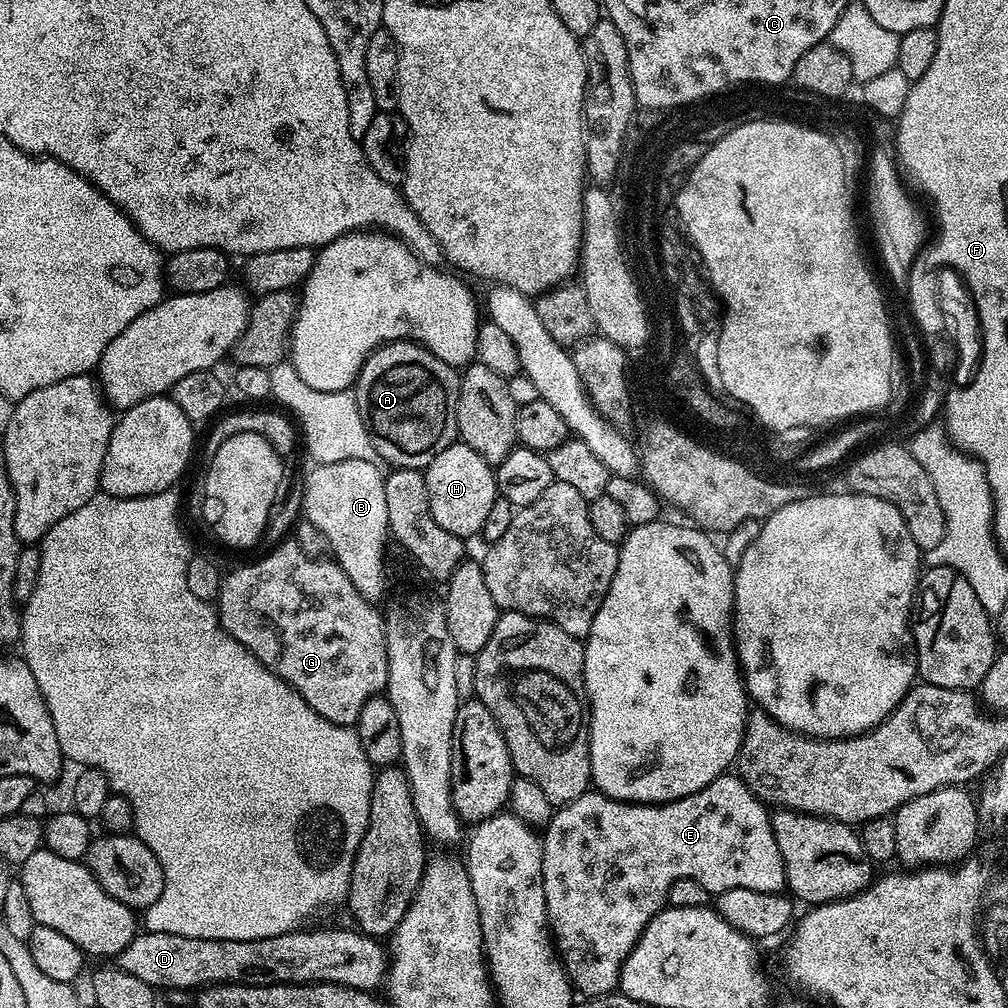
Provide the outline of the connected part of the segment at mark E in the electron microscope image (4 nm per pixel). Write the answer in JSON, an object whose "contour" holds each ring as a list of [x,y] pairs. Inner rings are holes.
{"contour":[[[736,774],[722,775],[710,786],[669,804],[627,804],[595,790],[583,792],[574,802],[553,811],[552,821],[543,829],[542,843],[550,935],[573,989],[584,998],[617,991],[620,967],[648,923],[664,911],[668,892],[679,879],[700,882],[711,894],[735,888],[784,892],[788,882],[769,809]]]}

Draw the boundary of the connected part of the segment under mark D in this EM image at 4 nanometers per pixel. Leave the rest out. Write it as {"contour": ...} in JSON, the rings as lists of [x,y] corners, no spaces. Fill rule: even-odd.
{"contour":[[[316,928],[313,932],[293,930],[250,940],[207,940],[144,930],[132,939],[126,950],[120,952],[118,966],[126,974],[134,974],[134,978],[139,978],[157,990],[199,990],[210,984],[341,984],[347,988],[372,992],[379,984],[381,987],[385,983],[390,963],[389,953],[385,945],[384,948],[380,945],[383,943],[379,939],[349,928]]]}

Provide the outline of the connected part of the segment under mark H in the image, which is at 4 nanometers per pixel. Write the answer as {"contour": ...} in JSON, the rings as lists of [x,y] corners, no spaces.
{"contour":[[[457,442],[446,446],[423,473],[434,522],[455,536],[471,538],[475,532],[476,535],[483,533],[486,514],[490,514],[490,506],[494,506],[498,498],[493,465],[487,464],[482,454],[474,454],[470,446]]]}

